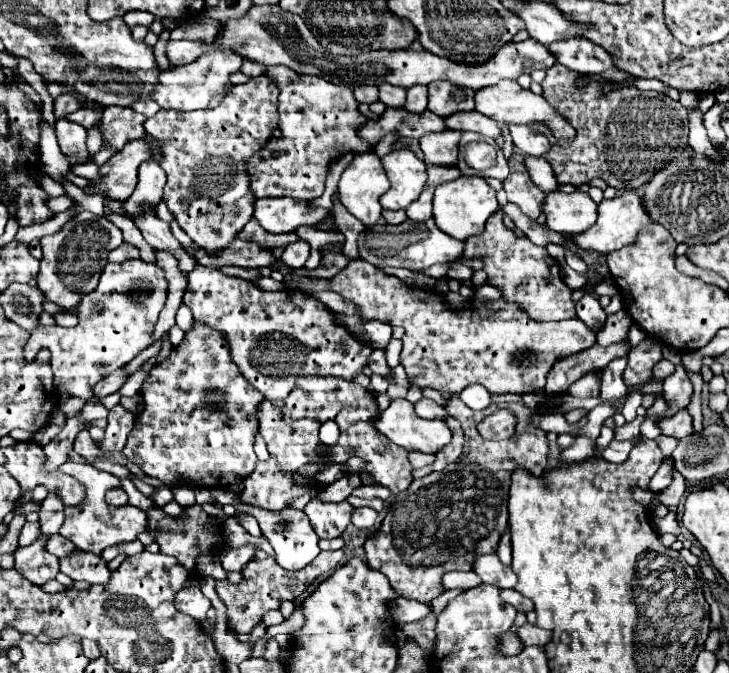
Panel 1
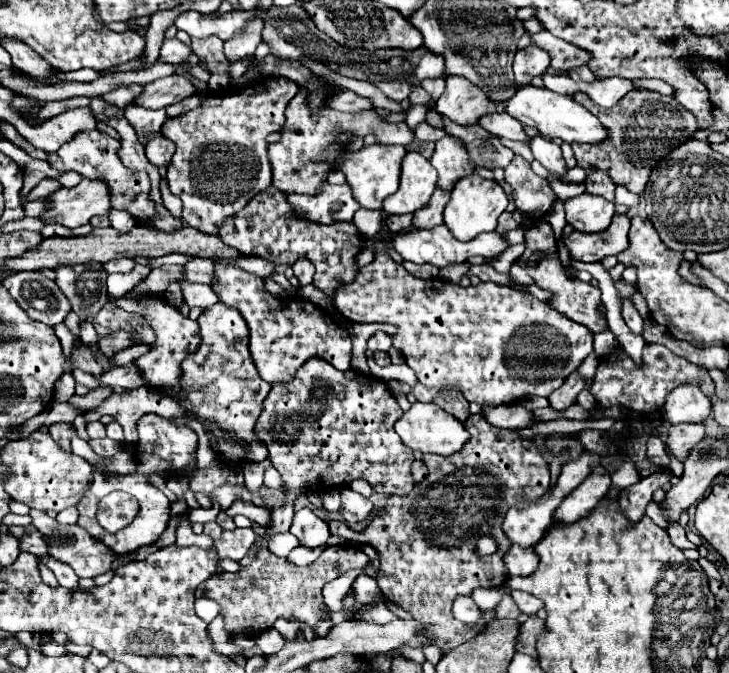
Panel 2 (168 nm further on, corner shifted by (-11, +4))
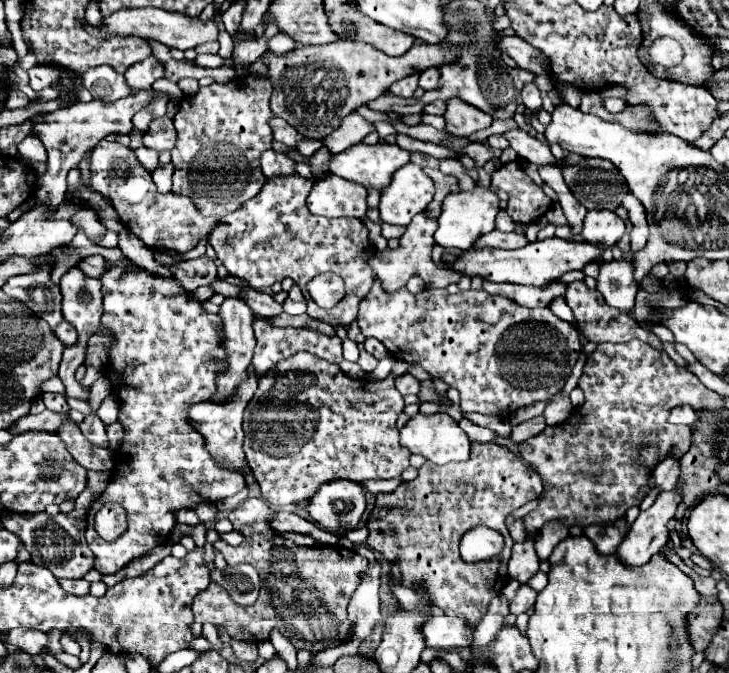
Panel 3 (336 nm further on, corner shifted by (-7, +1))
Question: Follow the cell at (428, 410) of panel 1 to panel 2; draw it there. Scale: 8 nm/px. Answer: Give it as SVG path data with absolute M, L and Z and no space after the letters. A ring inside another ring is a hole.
M417 383L415 389L413 389L413 395L417 397L417 401L423 401L423 403L431 403L437 397L437 393L439 393L437 389L429 389L429 387L421 385L421 383Z

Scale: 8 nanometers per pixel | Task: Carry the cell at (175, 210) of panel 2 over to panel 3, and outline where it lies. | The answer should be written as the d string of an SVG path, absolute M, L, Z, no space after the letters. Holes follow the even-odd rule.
M169 162L167 166L157 166L153 172L152 179L160 193L168 193L172 187L173 164Z

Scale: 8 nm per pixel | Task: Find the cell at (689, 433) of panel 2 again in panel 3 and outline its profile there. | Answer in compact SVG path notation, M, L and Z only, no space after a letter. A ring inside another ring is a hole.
M665 458L653 470L653 478L655 478L655 488L659 492L673 490L675 488L675 482L679 478L679 460L677 458Z

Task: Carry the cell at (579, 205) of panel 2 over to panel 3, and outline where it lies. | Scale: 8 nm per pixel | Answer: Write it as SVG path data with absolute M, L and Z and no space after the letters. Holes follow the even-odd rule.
M593 210L593 212L587 212L581 234L589 244L595 244L607 250L607 248L613 248L623 238L625 222L615 212Z

